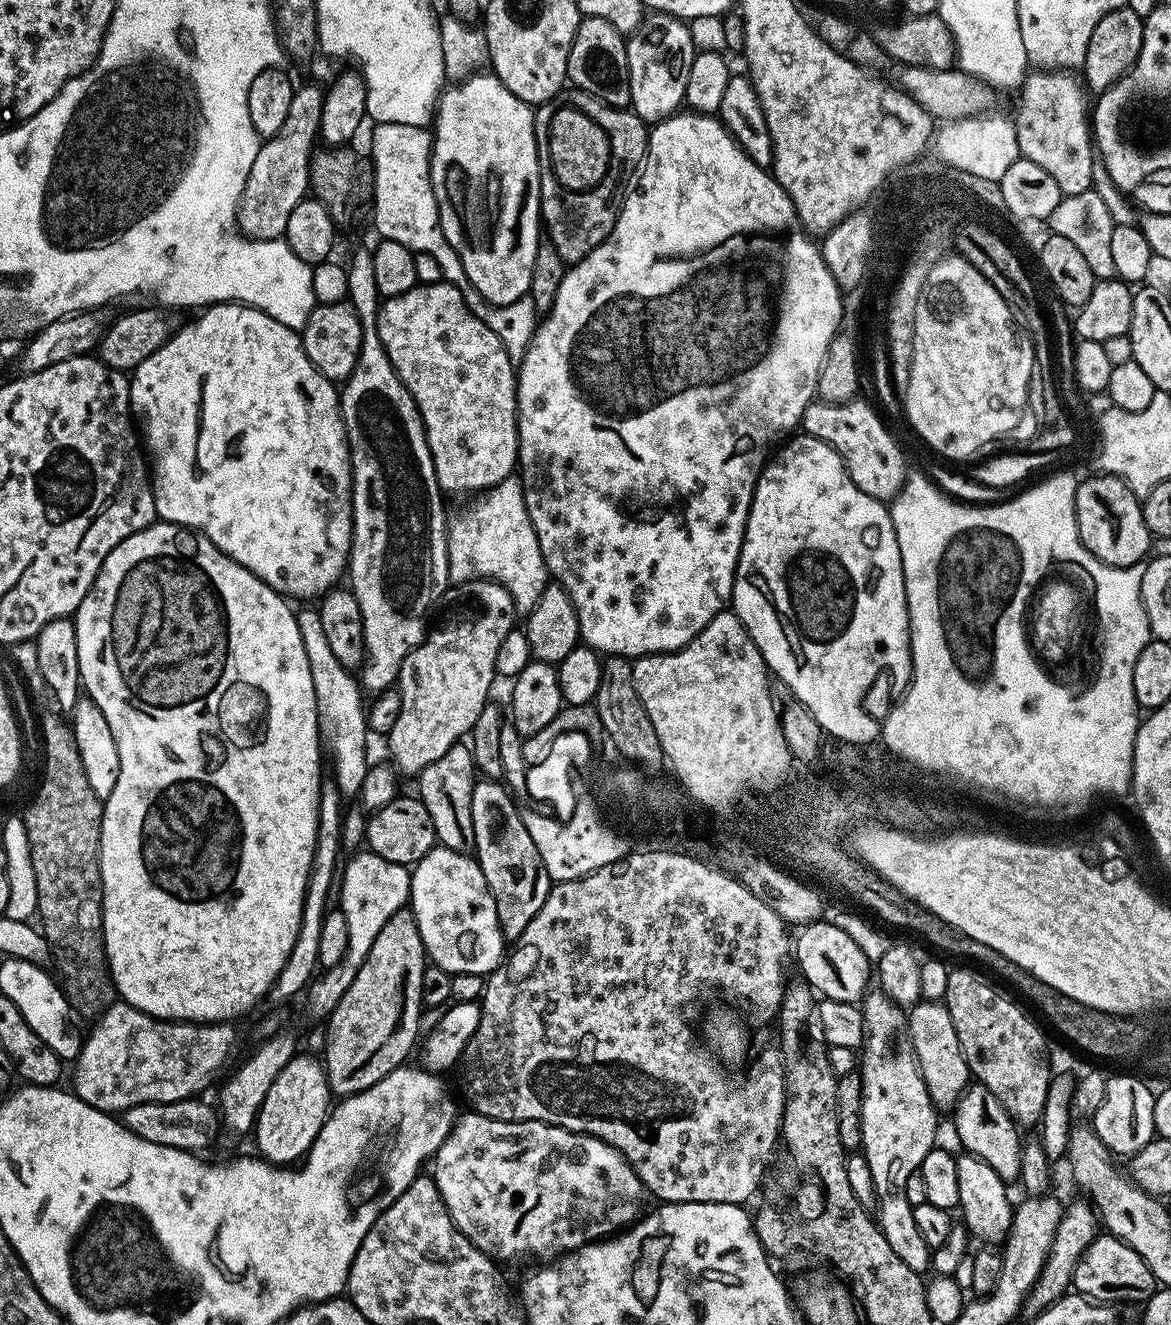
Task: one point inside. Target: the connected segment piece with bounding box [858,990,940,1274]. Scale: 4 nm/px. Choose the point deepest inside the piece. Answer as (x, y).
(897, 1126)

